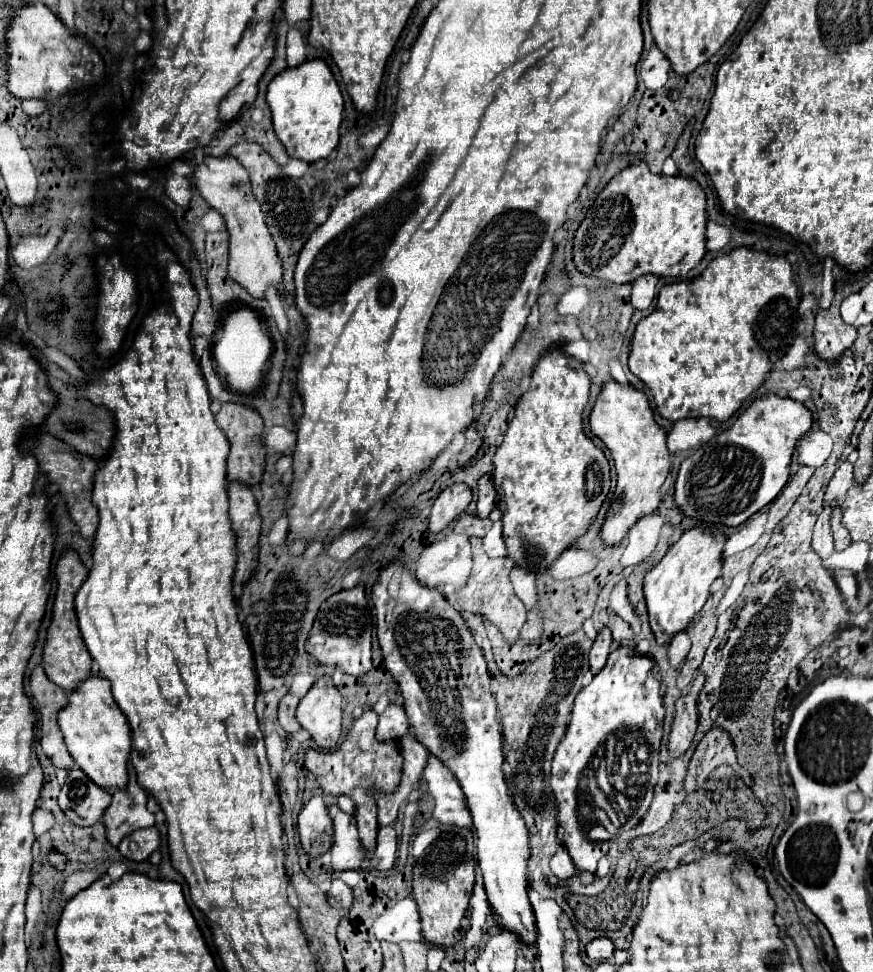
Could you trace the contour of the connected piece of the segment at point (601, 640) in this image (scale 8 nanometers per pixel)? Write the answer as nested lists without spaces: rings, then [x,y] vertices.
[[[604,627],[598,631],[598,637],[596,637],[592,651],[590,651],[590,671],[592,673],[598,673],[606,665],[606,659],[610,655],[610,647],[612,647],[612,635],[610,635],[610,629]]]

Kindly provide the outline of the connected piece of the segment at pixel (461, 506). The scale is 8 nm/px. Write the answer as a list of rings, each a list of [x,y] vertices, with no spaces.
[[[464,483],[444,489],[440,493],[440,497],[436,499],[436,503],[432,505],[428,533],[436,535],[436,533],[444,531],[452,521],[456,521],[466,511],[470,501],[472,501],[472,491]]]

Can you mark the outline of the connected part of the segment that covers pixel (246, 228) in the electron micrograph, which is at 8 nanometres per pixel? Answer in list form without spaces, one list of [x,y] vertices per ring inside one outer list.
[[[204,157],[198,167],[194,167],[194,181],[200,195],[212,205],[226,221],[226,229],[230,233],[230,259],[228,259],[228,275],[238,281],[244,289],[248,289],[254,297],[264,297],[266,285],[272,283],[274,287],[282,289],[282,265],[276,255],[274,239],[266,227],[264,215],[260,211],[260,203],[256,201],[248,171],[232,157]]]

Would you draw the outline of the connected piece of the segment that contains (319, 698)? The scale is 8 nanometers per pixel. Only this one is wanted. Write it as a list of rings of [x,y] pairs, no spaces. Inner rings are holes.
[[[322,675],[298,705],[296,717],[322,749],[336,747],[342,729],[342,695],[330,675]]]

